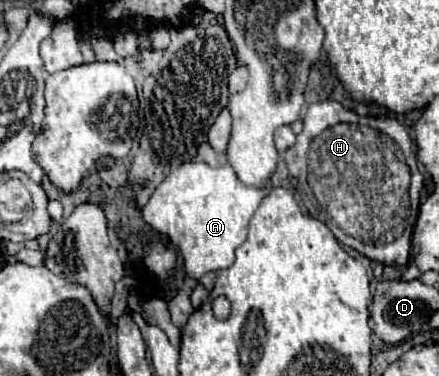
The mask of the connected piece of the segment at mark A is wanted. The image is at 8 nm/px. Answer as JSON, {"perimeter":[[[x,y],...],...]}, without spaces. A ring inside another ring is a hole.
{"perimeter":[[[191,161],[171,171],[171,175],[159,183],[141,215],[147,225],[157,233],[167,235],[179,249],[185,273],[191,279],[201,279],[209,271],[231,267],[235,261],[235,247],[247,239],[249,219],[267,191],[269,187],[255,189],[239,183],[229,165],[209,167],[207,163]]]}

